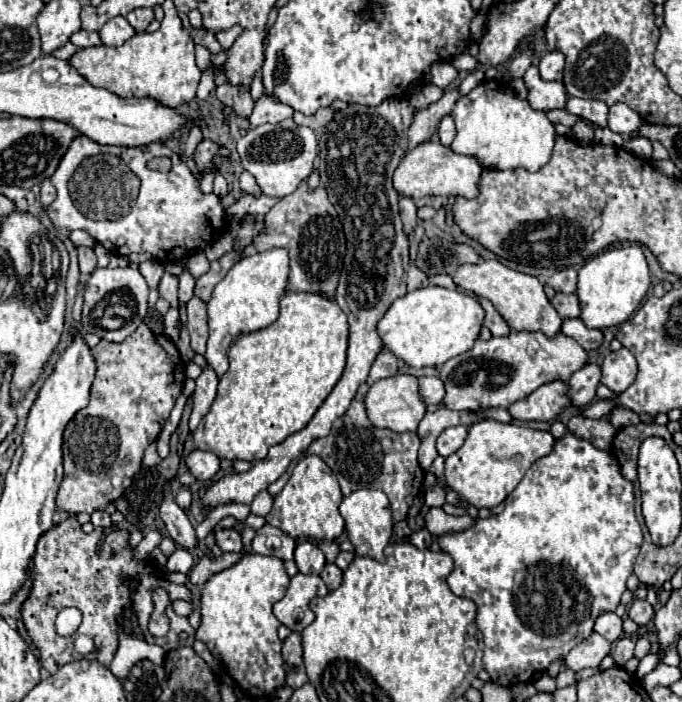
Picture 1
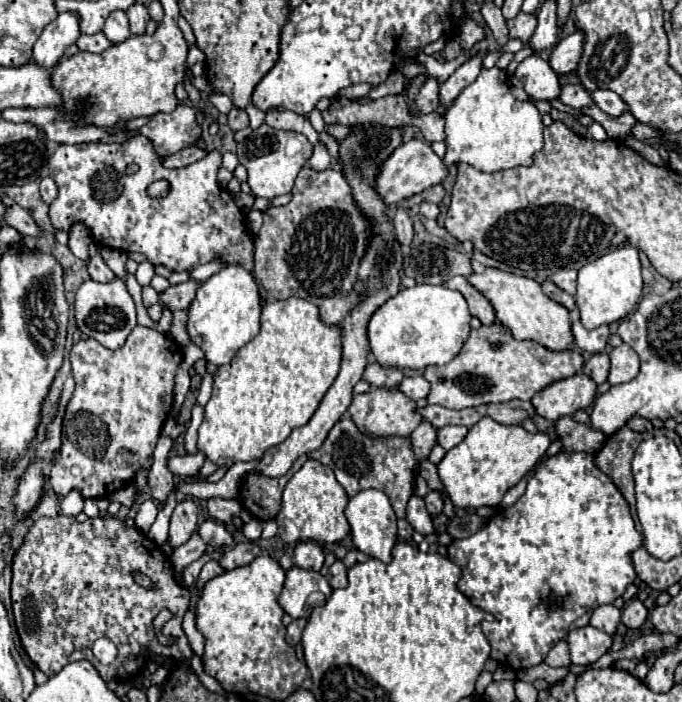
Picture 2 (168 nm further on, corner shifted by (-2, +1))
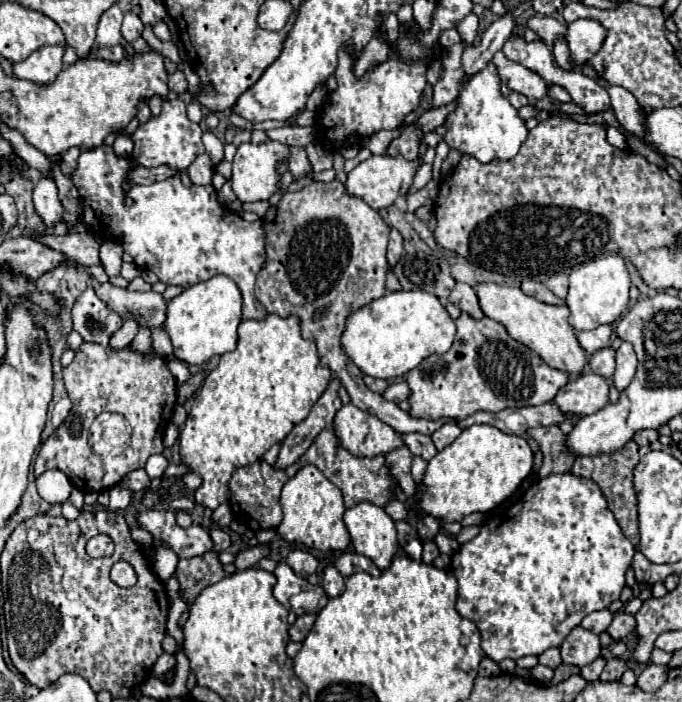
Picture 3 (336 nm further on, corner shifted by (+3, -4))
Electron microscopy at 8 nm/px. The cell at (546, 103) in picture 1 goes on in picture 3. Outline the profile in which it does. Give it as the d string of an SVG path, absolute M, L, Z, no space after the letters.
M496 52L492 64L498 70L498 76L506 86L514 92L524 94L528 100L540 100L548 94L548 84L532 70L520 66L518 62L510 62L502 52Z

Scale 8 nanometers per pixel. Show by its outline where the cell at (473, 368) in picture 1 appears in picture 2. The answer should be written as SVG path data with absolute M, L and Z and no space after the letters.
M493 323L489 327L473 329L461 353L447 365L427 367L423 377L431 383L427 401L447 409L479 407L487 403L503 403L511 399L529 401L543 387L581 373L583 357L571 347L565 351L551 351L537 341L517 341L507 327Z

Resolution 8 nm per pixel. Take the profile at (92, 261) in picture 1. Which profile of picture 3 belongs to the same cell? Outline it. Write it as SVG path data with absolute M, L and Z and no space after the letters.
M110 282L100 284L96 290L98 298L110 310L116 310L124 320L128 320L128 312L144 326L158 328L164 324L166 300L156 292L128 292L126 288L116 288Z

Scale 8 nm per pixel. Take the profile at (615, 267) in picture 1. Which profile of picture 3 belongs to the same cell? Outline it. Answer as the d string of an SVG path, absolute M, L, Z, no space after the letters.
M620 254L589 260L572 268L566 306L570 308L570 324L574 330L594 330L600 324L616 322L628 308L630 276Z

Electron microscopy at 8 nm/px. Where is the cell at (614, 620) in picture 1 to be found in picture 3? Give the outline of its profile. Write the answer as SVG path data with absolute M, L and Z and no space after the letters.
M598 610L598 612L588 614L588 616L582 620L582 628L590 630L590 632L594 632L594 634L602 634L602 632L610 626L612 618L614 618L614 614L612 614L610 610Z

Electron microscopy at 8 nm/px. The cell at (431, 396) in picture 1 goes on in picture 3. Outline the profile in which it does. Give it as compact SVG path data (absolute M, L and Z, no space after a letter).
M404 380L402 382L392 382L388 386L388 390L382 392L382 398L390 400L390 402L402 402L402 400L408 400L408 396L410 396L410 388Z

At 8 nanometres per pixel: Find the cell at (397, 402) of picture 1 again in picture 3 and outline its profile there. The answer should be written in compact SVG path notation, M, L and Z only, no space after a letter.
M346 404L338 410L332 430L340 442L340 448L348 450L352 456L374 458L404 446L396 430L354 404Z

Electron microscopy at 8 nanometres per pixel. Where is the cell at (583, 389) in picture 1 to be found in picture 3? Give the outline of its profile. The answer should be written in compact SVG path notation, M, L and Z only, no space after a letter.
M602 348L590 356L590 368L594 374L600 374L604 378L612 378L616 368L616 350L614 348Z

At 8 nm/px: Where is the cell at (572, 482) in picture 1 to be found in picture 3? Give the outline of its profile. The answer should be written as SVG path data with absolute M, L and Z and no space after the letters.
M570 472L566 474L550 474L548 478L542 478L542 480L536 480L530 490L526 490L526 494L516 500L504 514L498 514L494 518L490 518L486 524L482 524L482 530L480 534L462 544L460 550L452 556L452 562L450 562L450 572L456 576L458 580L458 602L456 602L456 610L460 612L462 618L468 618L472 620L480 634L482 634L482 650L486 652L486 656L490 656L492 660L500 662L504 658L520 658L520 656L528 656L528 654L534 654L534 656L540 656L544 650L552 648L552 646L560 646L564 642L564 638L568 636L568 632L576 626L580 626L582 620L568 620L572 614L578 614L582 612L582 616L594 612L594 610L602 610L602 608L608 608L614 600L618 600L626 580L624 580L624 574L626 570L630 568L630 562L632 562L632 556L634 556L634 546L630 544L630 540L622 534L618 522L614 520L612 512L608 510L606 506L606 500L600 492L600 488L588 480L588 478L580 478L580 476L574 476Z

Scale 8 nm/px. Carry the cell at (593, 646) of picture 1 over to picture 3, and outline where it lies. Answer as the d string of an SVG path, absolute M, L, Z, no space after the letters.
M576 626L560 646L562 662L574 666L586 666L600 656L600 642L598 636L582 626Z

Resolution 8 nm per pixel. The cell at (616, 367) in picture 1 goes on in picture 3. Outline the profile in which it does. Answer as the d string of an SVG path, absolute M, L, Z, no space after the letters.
M622 342L622 346L616 352L616 372L612 376L612 384L622 392L636 374L636 352L630 342Z

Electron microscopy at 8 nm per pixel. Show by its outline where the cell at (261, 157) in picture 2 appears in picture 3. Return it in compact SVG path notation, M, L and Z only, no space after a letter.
M266 140L264 144L240 144L232 160L232 190L240 202L268 200L278 182L276 162L288 158L288 146Z

